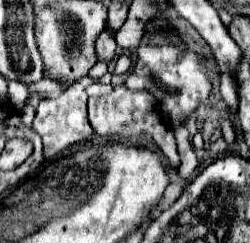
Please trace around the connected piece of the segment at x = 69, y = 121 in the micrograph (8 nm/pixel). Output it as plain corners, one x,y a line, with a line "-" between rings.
81,78
79,82
75,82
73,86
69,86
61,96
57,98
41,98
39,106
37,106
37,114
33,120
33,128
37,130
37,134
43,138
43,150
45,150
45,160
55,158
57,154
61,154
63,148
87,140
91,138
91,124
87,120
87,94
85,94
85,86
91,84
95,80
89,78

